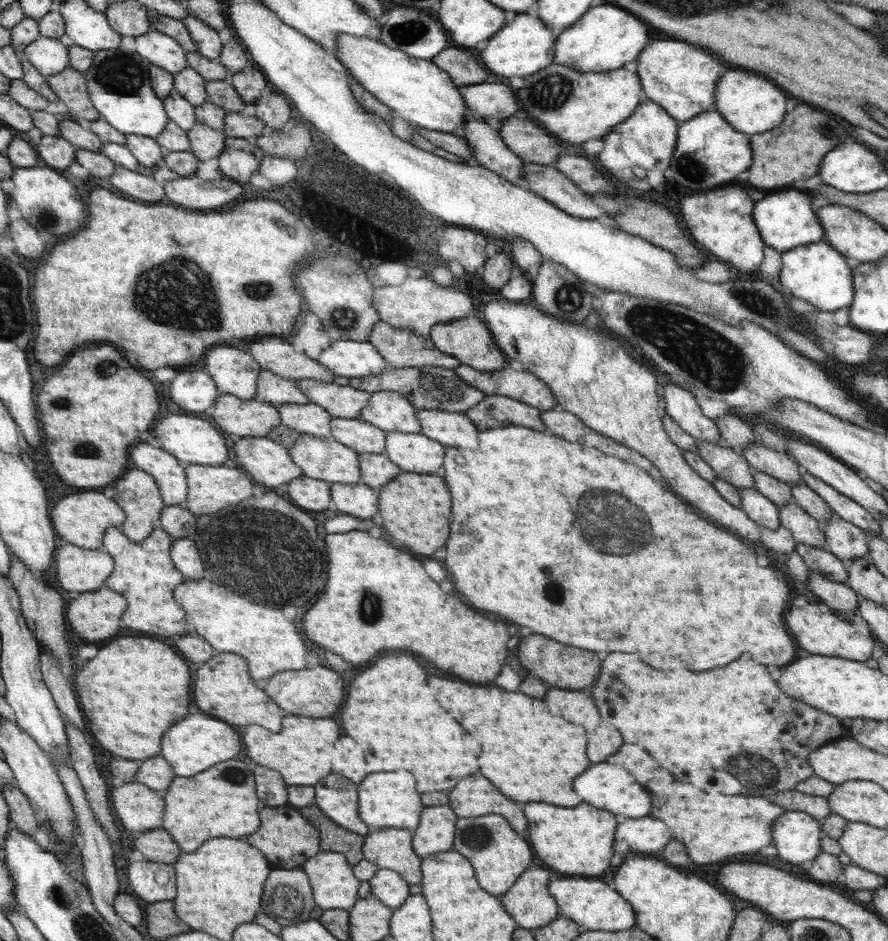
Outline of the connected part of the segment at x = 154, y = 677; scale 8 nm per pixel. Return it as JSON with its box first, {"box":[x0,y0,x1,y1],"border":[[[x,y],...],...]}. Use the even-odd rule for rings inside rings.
{"box":[72,636,192,761],"border":[[[122,636],[110,640],[106,646],[98,650],[98,654],[92,660],[88,660],[76,672],[72,686],[77,693],[77,699],[80,698],[79,706],[84,706],[81,710],[86,718],[87,734],[94,734],[94,737],[90,738],[98,740],[112,757],[144,761],[160,752],[160,738],[164,736],[164,732],[188,714],[186,706],[192,702],[190,684],[190,668],[172,646],[154,638]]]}

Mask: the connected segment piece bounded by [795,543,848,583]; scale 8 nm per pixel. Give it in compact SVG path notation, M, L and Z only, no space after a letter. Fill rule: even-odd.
M806 544L796 545L796 552L802 556L809 570L821 574L832 582L846 582L848 578L847 566L834 554L821 548L814 548Z

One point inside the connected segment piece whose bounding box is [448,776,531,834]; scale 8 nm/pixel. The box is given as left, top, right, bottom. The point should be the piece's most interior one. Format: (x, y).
(475, 797)

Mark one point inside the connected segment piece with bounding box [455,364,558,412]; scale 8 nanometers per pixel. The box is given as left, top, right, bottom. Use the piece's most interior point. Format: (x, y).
(521, 385)

